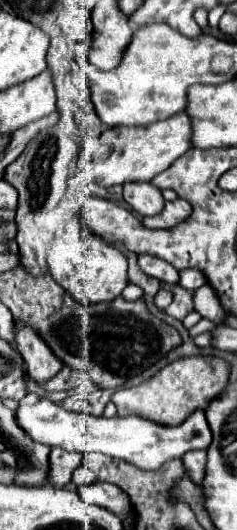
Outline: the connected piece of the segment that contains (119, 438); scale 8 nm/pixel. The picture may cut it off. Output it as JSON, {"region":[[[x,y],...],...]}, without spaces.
{"region":[[[26,394],[20,400],[20,408],[16,412],[16,418],[36,442],[44,442],[48,446],[60,446],[64,450],[76,450],[76,452],[102,452],[116,458],[122,458],[142,470],[158,470],[164,462],[170,462],[174,458],[182,458],[190,450],[206,450],[212,442],[212,430],[206,422],[204,410],[194,410],[180,426],[164,426],[158,422],[152,422],[148,418],[142,418],[138,414],[128,416],[90,416],[80,412],[68,412],[54,402],[40,398],[38,394]]]}

